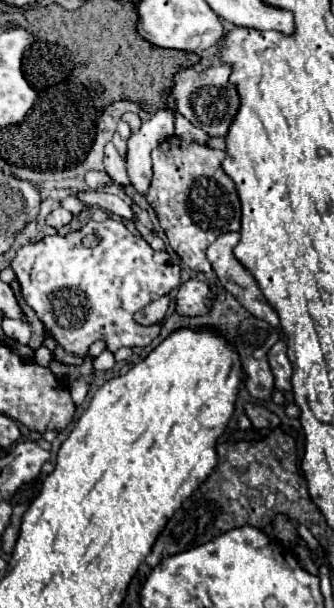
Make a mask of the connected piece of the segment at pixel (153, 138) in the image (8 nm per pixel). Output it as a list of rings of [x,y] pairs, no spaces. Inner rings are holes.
[[[168,99],[168,107],[156,111],[154,117],[144,121],[140,131],[128,139],[128,155],[126,155],[128,177],[130,177],[132,187],[140,195],[146,195],[146,191],[150,187],[150,177],[152,177],[150,153],[152,153],[152,149],[166,137],[174,135],[174,115],[176,115],[174,99]]]

